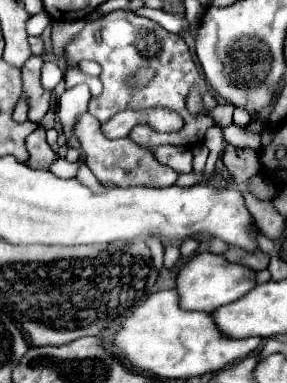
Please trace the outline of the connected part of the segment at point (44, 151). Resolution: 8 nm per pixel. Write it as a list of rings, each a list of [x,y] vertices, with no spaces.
[[[38,125],[38,129],[34,133],[30,133],[26,147],[28,147],[29,153],[27,163],[32,168],[48,170],[50,161],[56,159],[56,153],[46,143],[46,129],[42,125]]]

